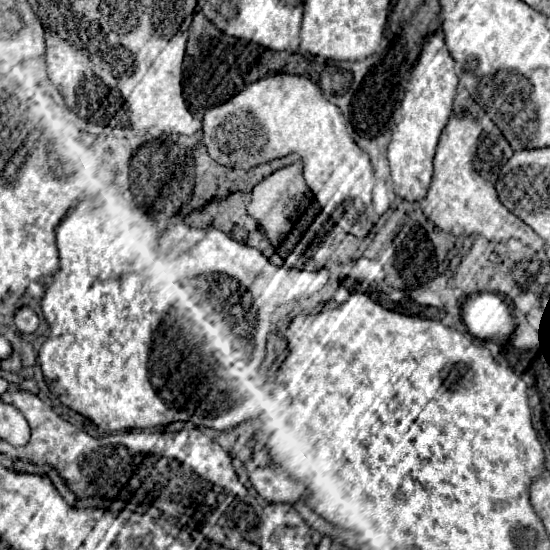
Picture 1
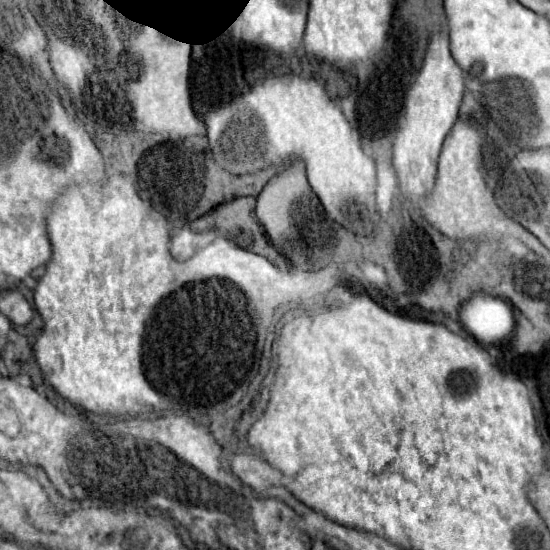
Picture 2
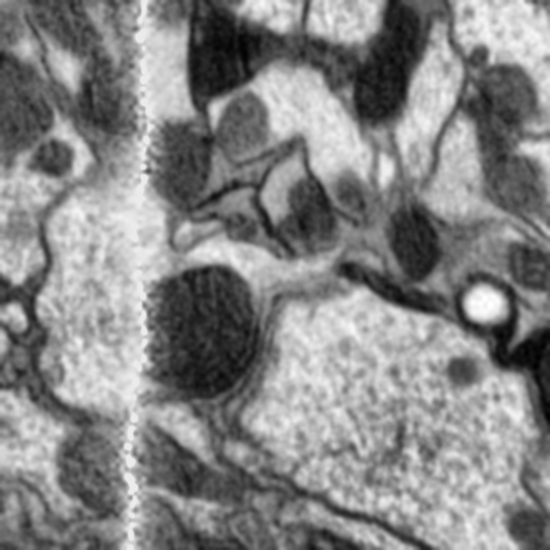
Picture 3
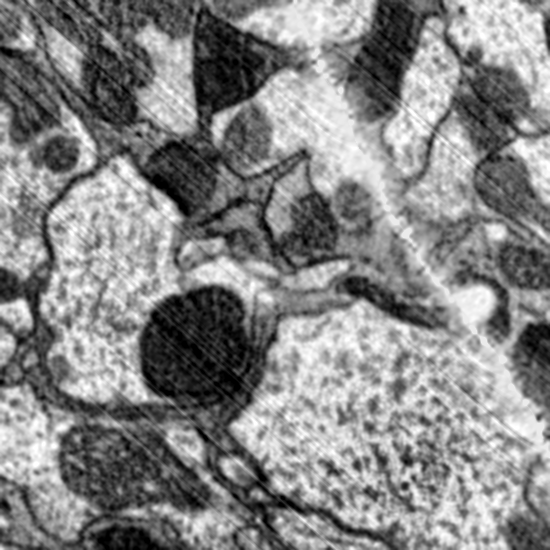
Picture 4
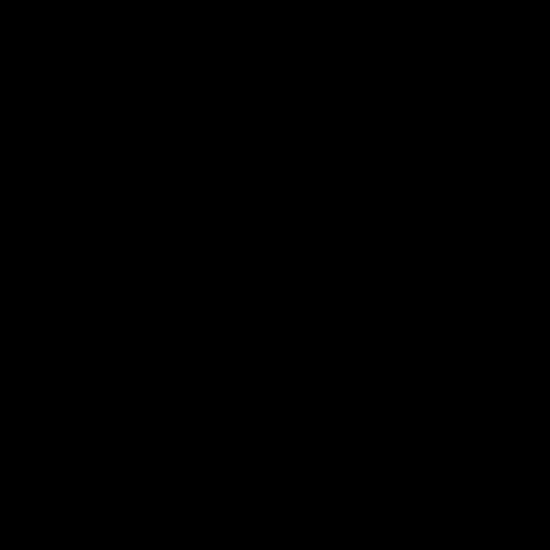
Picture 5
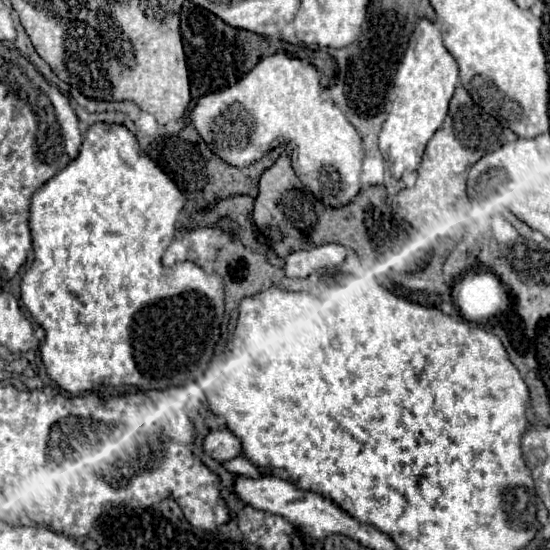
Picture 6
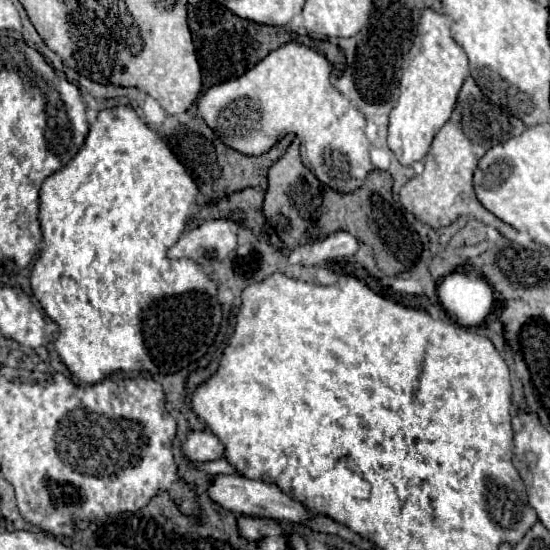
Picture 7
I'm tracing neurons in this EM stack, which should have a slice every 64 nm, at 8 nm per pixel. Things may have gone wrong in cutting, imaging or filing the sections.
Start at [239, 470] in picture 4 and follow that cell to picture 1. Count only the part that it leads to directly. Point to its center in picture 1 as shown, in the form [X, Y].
[274, 486]

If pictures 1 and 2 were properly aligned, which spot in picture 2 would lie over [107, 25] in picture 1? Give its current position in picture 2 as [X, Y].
[112, 32]

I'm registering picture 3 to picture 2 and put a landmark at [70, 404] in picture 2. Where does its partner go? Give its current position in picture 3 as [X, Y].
[69, 414]

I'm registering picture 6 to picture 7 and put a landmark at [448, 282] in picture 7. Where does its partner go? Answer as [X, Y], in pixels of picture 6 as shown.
[457, 277]

